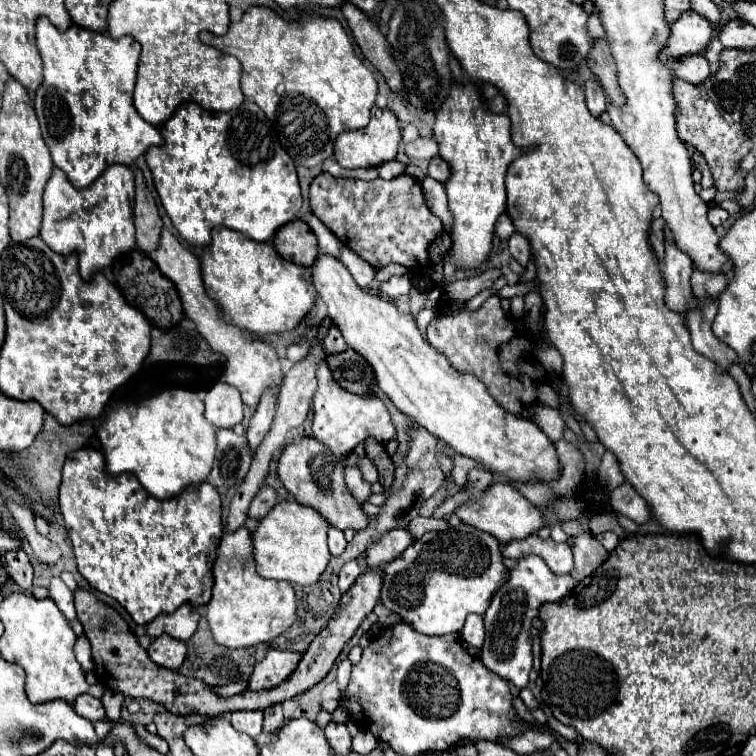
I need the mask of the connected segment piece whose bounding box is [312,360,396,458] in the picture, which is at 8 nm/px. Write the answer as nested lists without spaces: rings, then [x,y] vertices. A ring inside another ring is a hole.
[[[320,360],[316,364],[316,380],[318,380],[318,390],[312,400],[312,410],[314,410],[312,434],[316,440],[326,444],[334,456],[338,456],[338,458],[348,456],[350,450],[354,450],[354,446],[364,442],[368,436],[376,438],[382,444],[386,444],[388,440],[394,438],[396,430],[390,422],[388,408],[380,398],[376,398],[376,396],[364,398],[364,396],[344,392],[344,388],[340,388],[332,380],[332,374],[328,372],[328,366],[324,360]]]

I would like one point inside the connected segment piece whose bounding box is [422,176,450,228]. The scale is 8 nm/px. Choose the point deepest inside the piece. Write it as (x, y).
(436, 199)

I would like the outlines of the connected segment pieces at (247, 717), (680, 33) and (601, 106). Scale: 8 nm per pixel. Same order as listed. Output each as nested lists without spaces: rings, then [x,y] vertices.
[[[260,710],[232,712],[230,722],[238,732],[244,732],[244,734],[248,734],[252,738],[258,738],[258,734],[262,732],[262,712]]]
[[[692,10],[684,12],[684,16],[680,16],[680,20],[676,20],[670,28],[672,36],[668,38],[664,60],[702,52],[714,34],[714,24],[710,24],[710,20]]]
[[[592,78],[592,80],[588,80],[584,84],[584,92],[586,92],[586,106],[588,106],[588,110],[594,116],[600,116],[606,110],[606,94],[604,94],[602,84],[596,78]]]

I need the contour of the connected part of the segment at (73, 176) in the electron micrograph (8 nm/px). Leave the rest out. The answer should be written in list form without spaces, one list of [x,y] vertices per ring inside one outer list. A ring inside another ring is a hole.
[[[42,16],[36,22],[36,44],[44,62],[44,82],[34,92],[34,110],[54,164],[66,172],[76,188],[90,186],[110,164],[130,166],[150,146],[164,144],[158,128],[144,122],[134,108],[136,66],[142,48],[134,36],[122,36],[114,40],[108,32],[94,32],[78,24],[72,24],[62,32]]]

